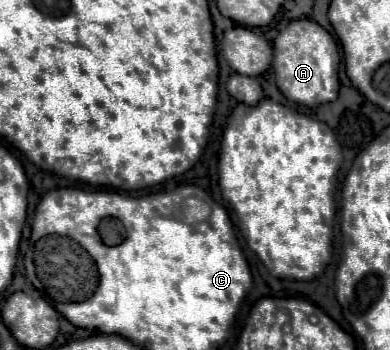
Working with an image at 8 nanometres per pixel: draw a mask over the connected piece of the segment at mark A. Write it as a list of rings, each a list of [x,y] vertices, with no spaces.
[[[292,20],[274,40],[274,76],[280,92],[306,108],[314,108],[338,98],[338,44],[334,38],[314,20]]]

